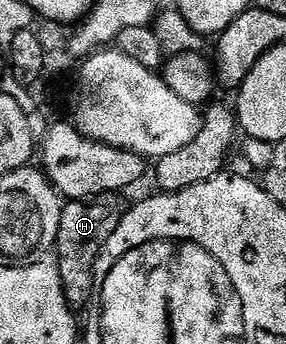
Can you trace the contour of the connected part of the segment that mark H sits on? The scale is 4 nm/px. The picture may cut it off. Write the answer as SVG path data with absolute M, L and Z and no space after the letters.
M118 193L102 194L90 200L71 200L64 205L59 225L57 265L63 276L63 291L72 308L86 307L92 301L91 293L97 290L95 261L101 258L107 242L117 232L125 213L125 205Z

